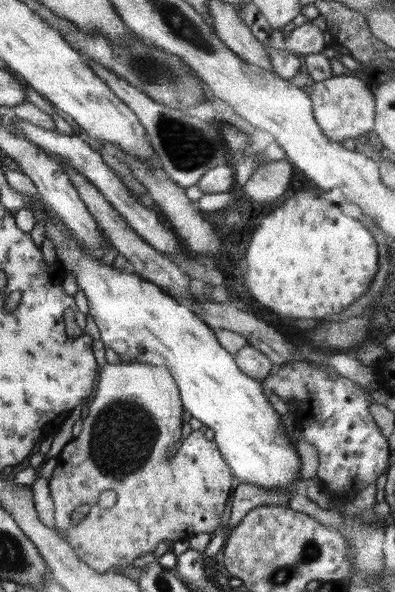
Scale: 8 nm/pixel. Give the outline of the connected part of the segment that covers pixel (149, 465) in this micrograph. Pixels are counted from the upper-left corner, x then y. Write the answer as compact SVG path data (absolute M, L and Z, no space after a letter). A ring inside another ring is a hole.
M120 363L120 364L105 364L105 366L98 370L98 384L96 384L96 394L92 398L92 405L90 406L89 415L83 420L83 427L81 433L73 437L67 443L59 454L57 467L54 469L51 478L48 480L51 498L54 506L54 522L56 528L62 530L66 534L68 544L73 548L73 551L78 555L80 560L83 560L88 566L91 566L96 572L105 573L110 570L124 571L124 568L132 565L136 557L145 555L148 552L154 552L157 544L162 540L182 540L194 536L199 532L206 532L206 534L213 535L220 530L220 518L222 512L226 508L226 502L232 492L232 471L231 468L224 462L221 452L214 441L207 440L204 433L200 430L193 430L187 438L182 438L182 411L184 410L179 395L178 386L168 368L164 366L152 366L150 364L140 363ZM180 440L182 445L178 448L176 453L166 458L166 452ZM104 490L115 490L118 501L112 508L101 508L97 502L100 493ZM86 505L90 510L78 518L78 522L72 520L74 510L79 506Z

